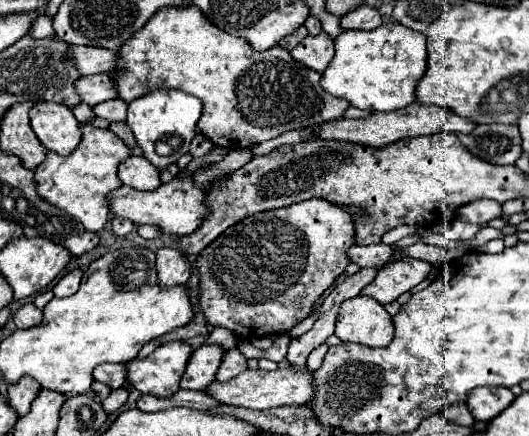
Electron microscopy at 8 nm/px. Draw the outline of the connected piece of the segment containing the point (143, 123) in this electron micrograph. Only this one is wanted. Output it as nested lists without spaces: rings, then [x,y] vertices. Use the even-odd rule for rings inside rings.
[[[157,89],[129,103],[127,123],[133,129],[135,139],[145,153],[145,159],[149,159],[157,169],[165,169],[167,165],[177,163],[181,155],[189,153],[189,145],[197,135],[197,121],[201,113],[203,103],[199,97],[177,89]]]

